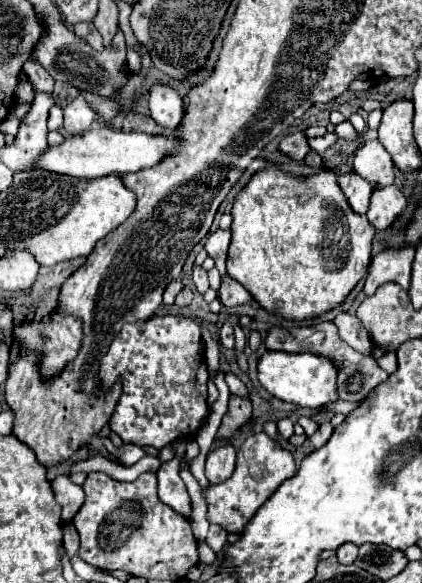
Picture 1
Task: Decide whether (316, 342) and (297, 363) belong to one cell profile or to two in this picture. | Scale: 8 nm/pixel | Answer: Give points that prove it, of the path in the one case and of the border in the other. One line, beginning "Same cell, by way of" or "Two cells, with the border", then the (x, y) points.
Two cells, with the border (268, 349), (297, 354), (318, 354), (331, 360), (337, 369), (336, 387), (338, 399)

